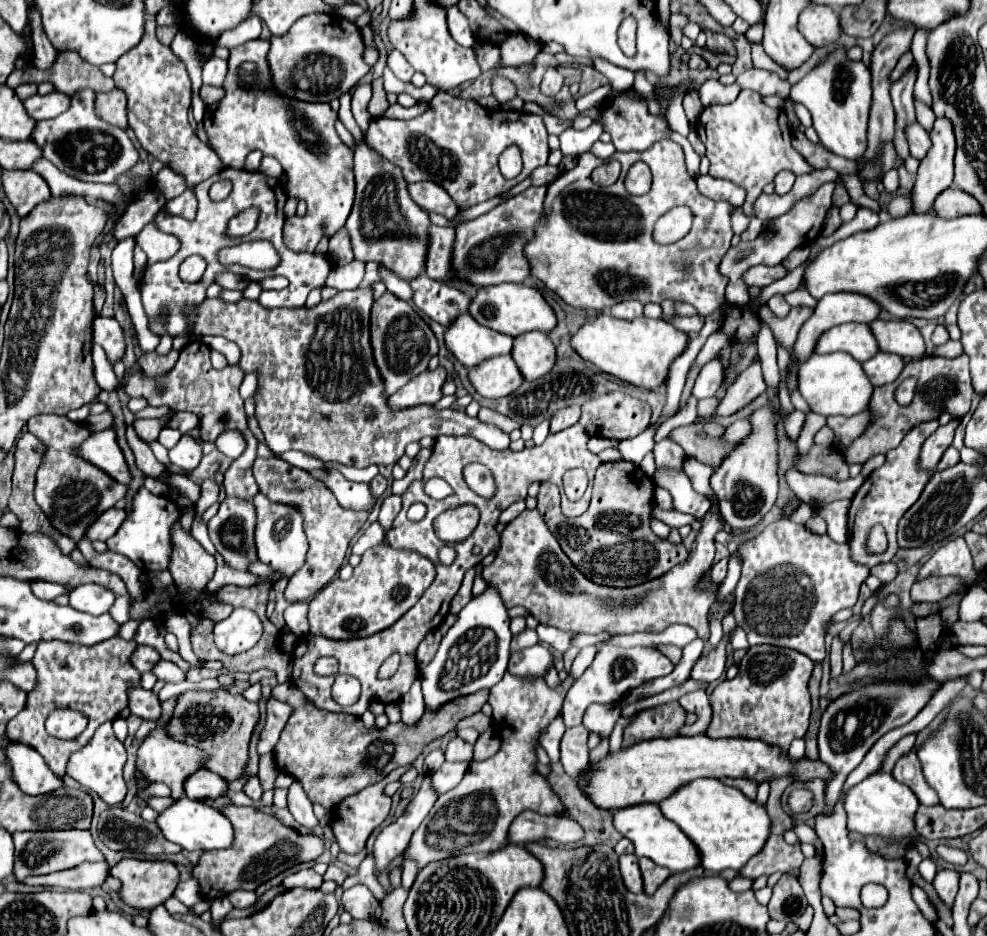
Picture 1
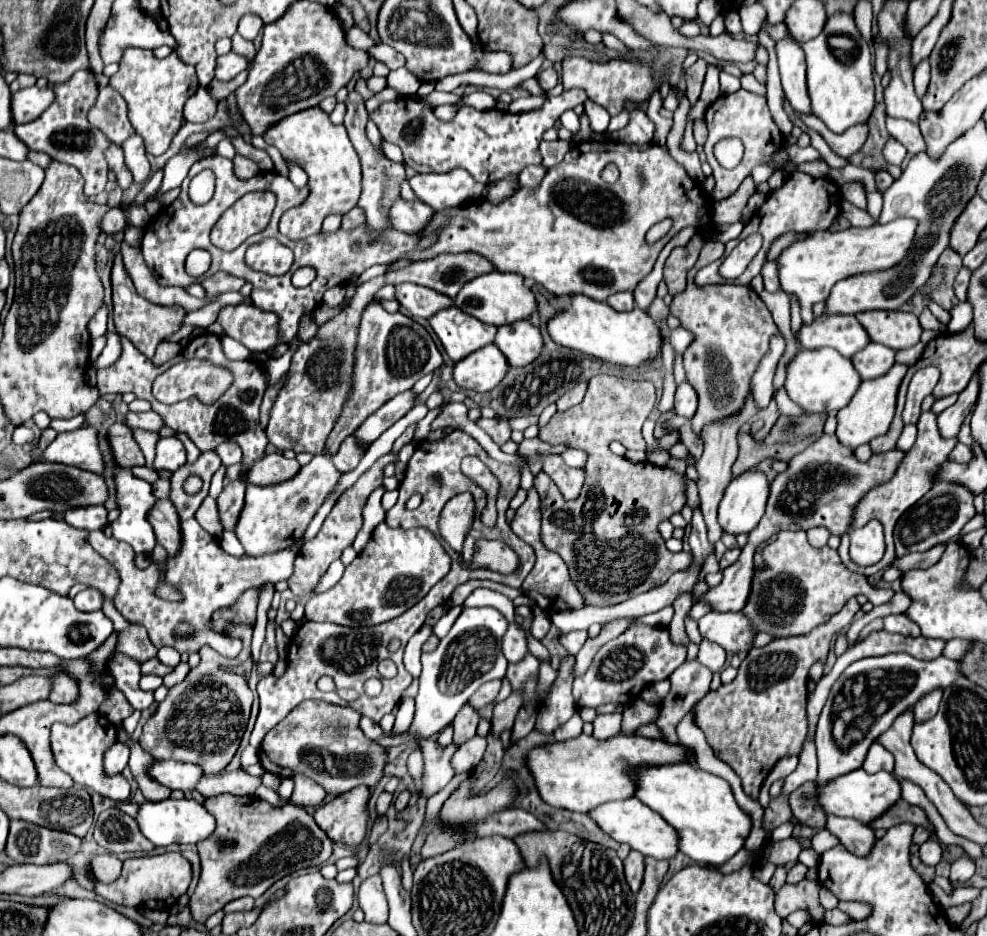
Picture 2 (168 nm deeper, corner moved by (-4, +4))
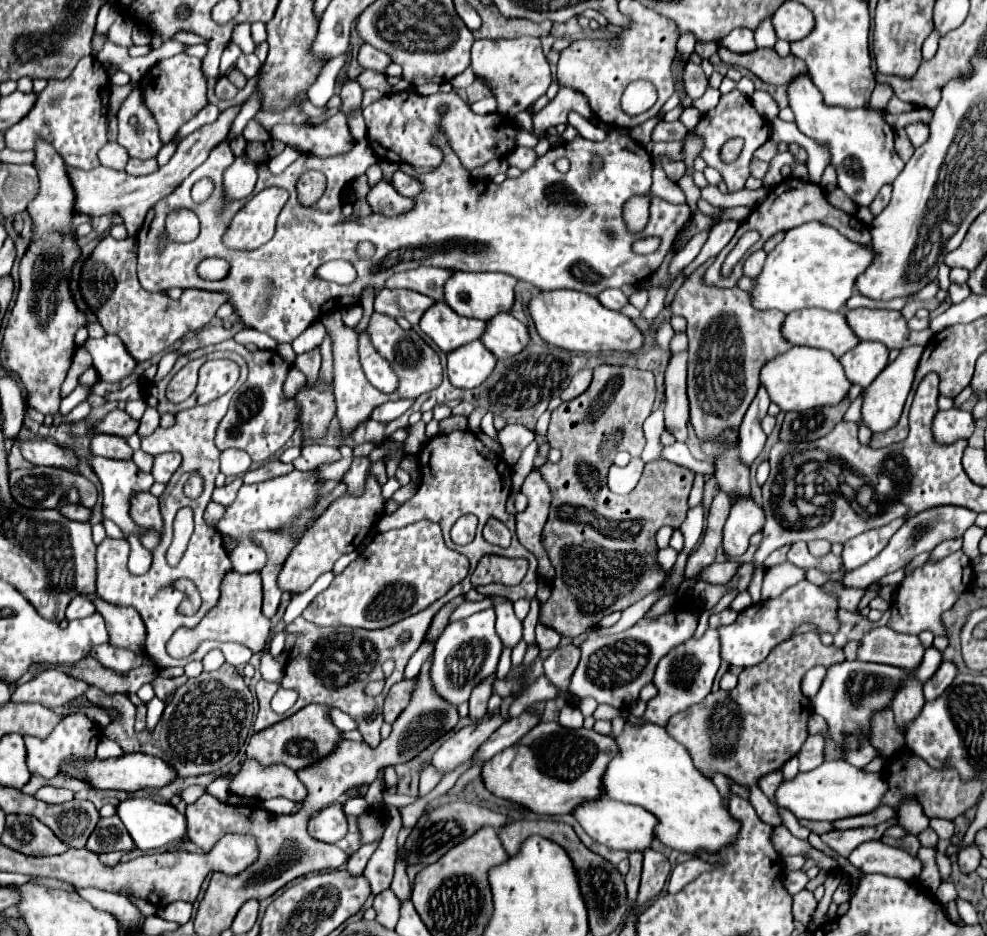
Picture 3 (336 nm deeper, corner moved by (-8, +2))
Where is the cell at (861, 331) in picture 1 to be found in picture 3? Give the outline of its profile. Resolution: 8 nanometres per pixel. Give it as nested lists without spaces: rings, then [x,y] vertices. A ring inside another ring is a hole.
[[[806,308],[788,314],[782,324],[782,336],[798,346],[830,350],[836,358],[860,342],[850,330],[842,312],[826,312],[818,308]]]

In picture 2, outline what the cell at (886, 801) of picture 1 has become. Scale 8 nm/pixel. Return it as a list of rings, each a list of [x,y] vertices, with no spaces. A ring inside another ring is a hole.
[[[858,768],[856,772],[838,776],[824,786],[816,784],[816,788],[818,788],[818,804],[824,814],[848,816],[848,818],[860,820],[862,824],[868,824],[874,818],[882,816],[896,800],[900,800],[900,784],[894,780],[890,772],[866,774],[862,768]]]

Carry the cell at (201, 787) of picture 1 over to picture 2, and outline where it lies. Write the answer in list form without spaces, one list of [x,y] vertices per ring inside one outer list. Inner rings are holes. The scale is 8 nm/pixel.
[[[174,760],[154,762],[152,766],[148,766],[146,772],[158,784],[162,784],[170,790],[182,790],[182,792],[194,790],[196,782],[202,776],[202,770],[198,770],[198,766],[182,764],[182,762],[174,762]]]

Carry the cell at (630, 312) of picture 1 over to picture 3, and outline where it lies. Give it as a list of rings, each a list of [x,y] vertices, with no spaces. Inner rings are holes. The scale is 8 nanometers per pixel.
[[[604,290],[598,300],[610,310],[622,310],[628,304],[628,296],[624,296],[622,290]]]

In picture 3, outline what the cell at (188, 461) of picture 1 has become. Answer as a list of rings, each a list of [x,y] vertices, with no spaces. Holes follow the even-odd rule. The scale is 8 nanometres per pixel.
[[[168,452],[168,454],[156,456],[154,468],[152,468],[154,480],[156,482],[168,482],[180,464],[182,464],[182,456],[178,452]]]

